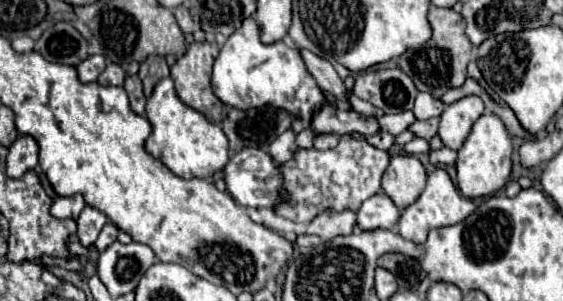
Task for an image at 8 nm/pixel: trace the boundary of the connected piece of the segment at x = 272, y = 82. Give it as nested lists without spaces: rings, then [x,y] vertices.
[[[246,18],[220,48],[212,72],[212,90],[228,106],[248,110],[272,104],[302,120],[308,120],[314,110],[326,106],[324,94],[306,70],[300,52],[296,48],[288,48],[284,42],[274,42],[270,46],[262,44],[260,28],[252,18]]]

